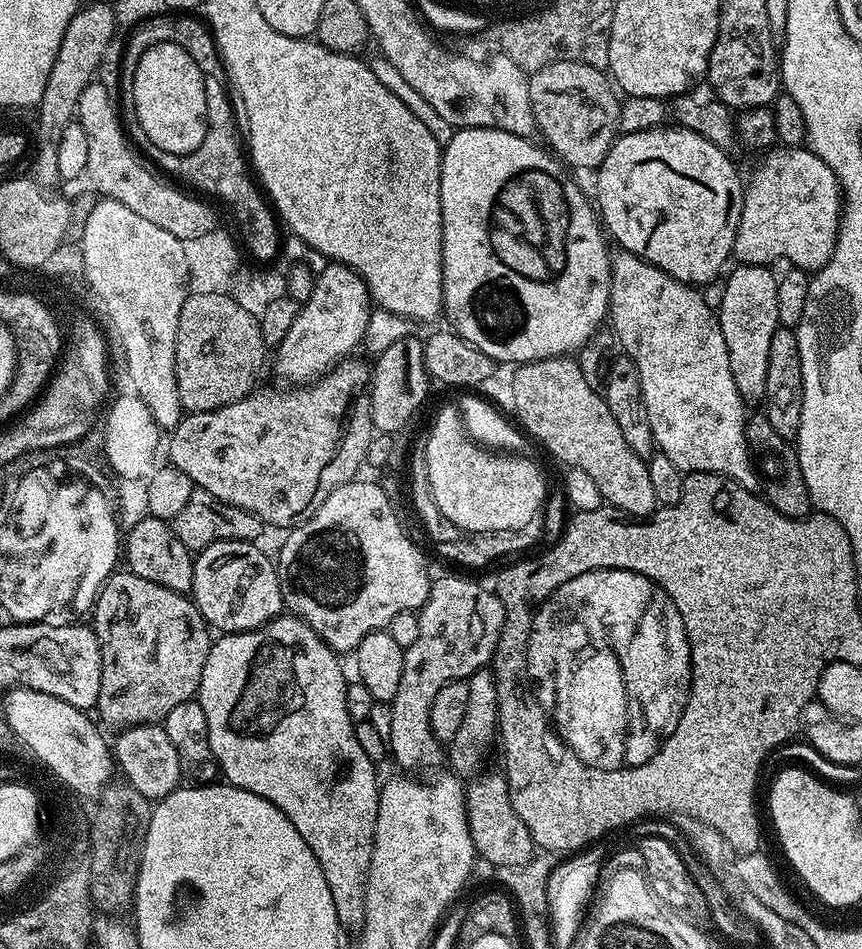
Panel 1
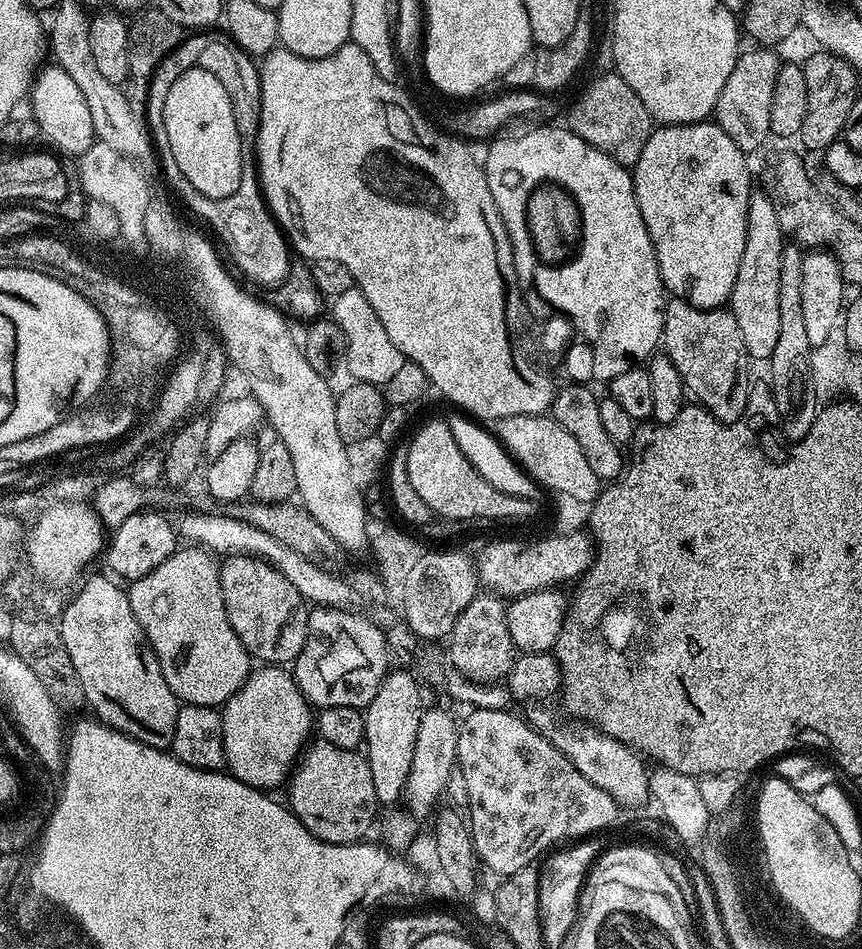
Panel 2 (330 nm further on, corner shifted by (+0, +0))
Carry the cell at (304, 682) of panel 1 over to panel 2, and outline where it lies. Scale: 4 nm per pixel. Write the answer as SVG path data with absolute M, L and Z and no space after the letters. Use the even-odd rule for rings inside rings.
M284 666L257 667L244 681L244 685L222 705L220 717L222 740L226 750L224 763L227 771L235 780L241 780L244 784L261 790L273 790L272 788L278 787L280 783L281 787L289 779L314 728L313 709L301 694L295 675Z

